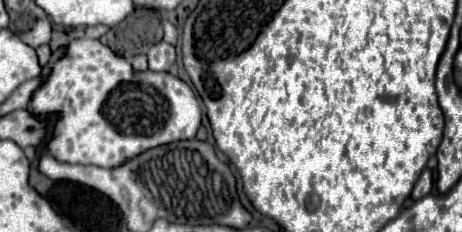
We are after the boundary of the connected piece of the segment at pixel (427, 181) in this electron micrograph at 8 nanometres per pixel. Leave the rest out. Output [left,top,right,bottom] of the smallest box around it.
[411,170,433,200]

